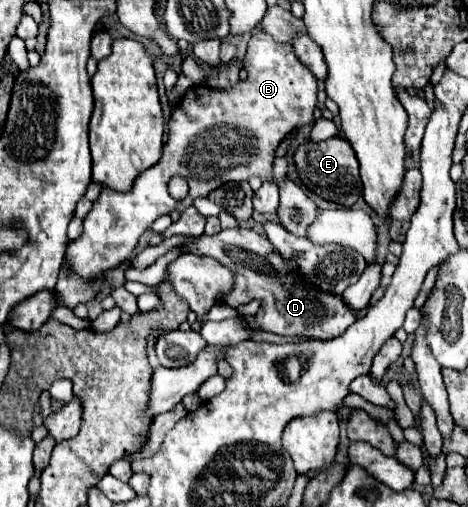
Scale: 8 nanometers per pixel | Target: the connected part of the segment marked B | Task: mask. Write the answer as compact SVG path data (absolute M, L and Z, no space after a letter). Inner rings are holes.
M266 32L252 34L252 38L248 42L248 52L246 52L244 64L246 64L246 72L248 72L246 82L238 82L236 86L226 88L226 90L216 90L216 88L208 88L208 86L194 86L188 90L188 94L178 102L178 106L172 112L170 138L166 140L166 144L162 148L162 158L154 166L150 166L148 170L140 172L138 178L134 180L134 186L128 192L118 192L118 190L112 192L108 186L102 188L98 200L94 202L94 208L84 218L82 236L72 240L66 248L64 266L68 270L72 270L76 276L84 278L84 282L92 282L96 276L120 266L120 262L124 262L130 256L130 252L134 250L142 232L146 228L150 228L158 216L170 214L172 210L182 212L186 206L192 204L194 198L208 196L212 192L212 188L222 186L224 182L240 182L240 180L248 180L252 176L260 176L260 180L270 178L274 150L278 148L278 144L294 128L308 124L314 118L318 80L304 64L298 62L290 44L280 44L280 42L272 40ZM174 174L188 178L190 192L188 192L186 200L174 200L166 192L166 184Z

